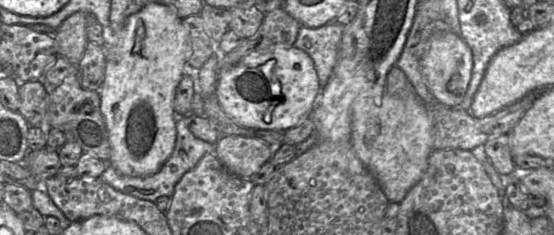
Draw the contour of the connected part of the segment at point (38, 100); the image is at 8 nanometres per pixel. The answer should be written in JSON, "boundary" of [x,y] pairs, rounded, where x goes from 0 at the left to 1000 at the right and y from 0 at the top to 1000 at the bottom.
{"boundary":[[[51,345],[36,362],[38,447],[34,481],[56,540],[72,545],[83,574],[92,549],[88,532],[88,400],[70,345]]]}

